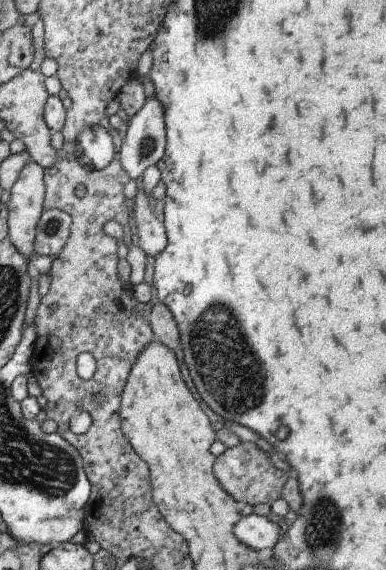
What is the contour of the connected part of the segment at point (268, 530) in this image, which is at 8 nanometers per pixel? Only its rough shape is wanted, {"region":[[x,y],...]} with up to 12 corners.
{"region":[[256,514],[241,517],[232,534],[248,550],[269,552],[277,524]]}

